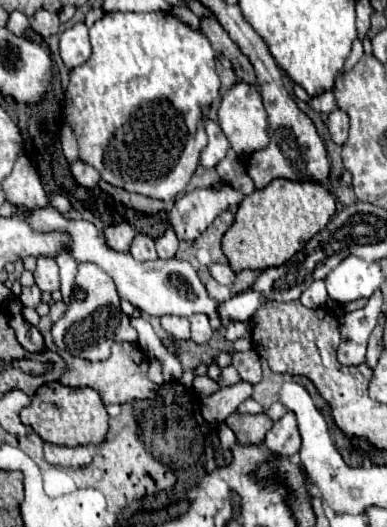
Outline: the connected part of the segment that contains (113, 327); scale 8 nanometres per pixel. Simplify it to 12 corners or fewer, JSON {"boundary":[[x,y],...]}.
{"boundary":[[80,263],[72,303],[52,327],[60,351],[104,361],[138,333],[116,285]]}

